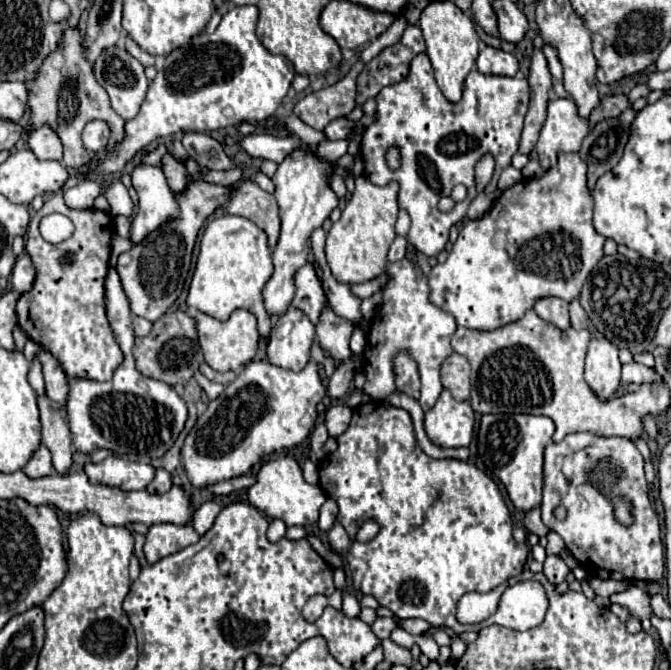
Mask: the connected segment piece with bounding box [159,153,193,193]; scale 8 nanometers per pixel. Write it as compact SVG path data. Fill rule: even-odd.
M163 155L159 167L163 169L165 177L167 177L167 183L171 187L173 193L183 193L187 189L187 185L193 181L191 173L187 173L185 165L181 161L177 161L173 155Z

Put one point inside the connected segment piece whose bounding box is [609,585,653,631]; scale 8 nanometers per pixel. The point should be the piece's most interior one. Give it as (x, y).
(636, 600)

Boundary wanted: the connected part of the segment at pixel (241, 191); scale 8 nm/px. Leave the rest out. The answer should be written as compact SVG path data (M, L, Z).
M241 181L233 189L225 211L257 223L257 227L267 233L269 249L275 249L279 239L279 207L275 205L275 197L271 193L263 191L253 181Z

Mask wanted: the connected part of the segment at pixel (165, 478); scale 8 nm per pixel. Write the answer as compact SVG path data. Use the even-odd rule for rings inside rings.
M157 469L157 475L155 475L155 479L149 483L149 491L151 493L167 493L169 489L171 489L171 473L169 471L165 471L165 469Z

